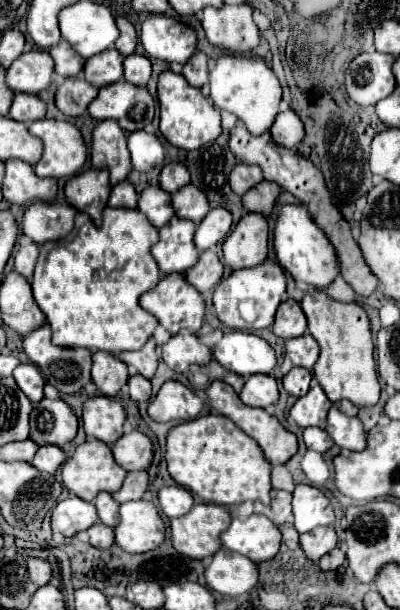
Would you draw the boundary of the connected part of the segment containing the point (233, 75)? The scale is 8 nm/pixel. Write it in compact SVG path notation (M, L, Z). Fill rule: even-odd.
M226 52L216 60L212 60L208 80L210 80L210 96L216 108L236 114L252 134L258 136L272 126L278 114L278 104L282 100L282 88L278 78L262 58Z

